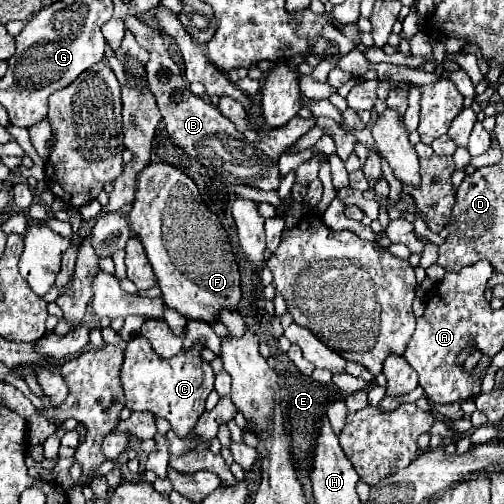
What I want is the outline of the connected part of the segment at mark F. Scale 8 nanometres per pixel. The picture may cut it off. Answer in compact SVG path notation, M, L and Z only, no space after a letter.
M149 163L147 169L141 171L141 177L137 177L137 197L129 213L129 225L147 251L157 283L161 287L165 307L175 309L185 319L195 319L203 323L217 321L221 311L225 309L237 311L241 301L241 281L227 233L218 217L205 207L203 199L199 197L197 185L183 171L167 163Z

